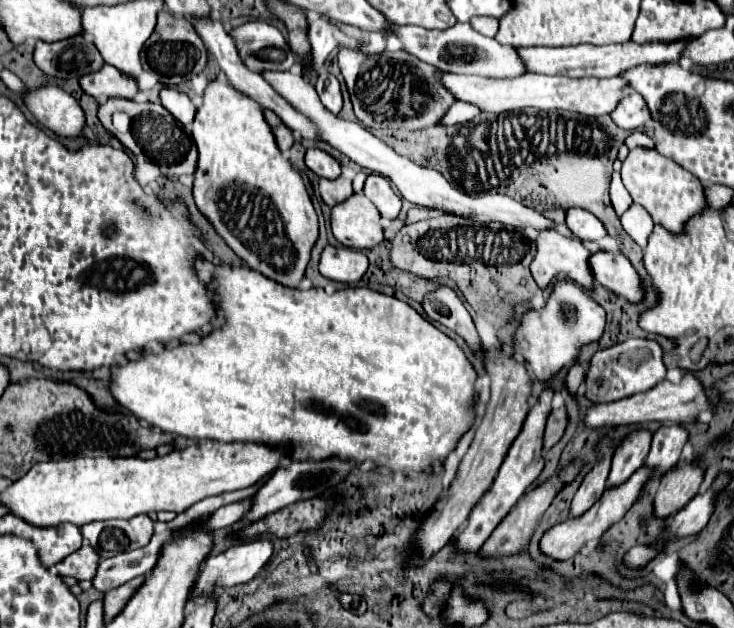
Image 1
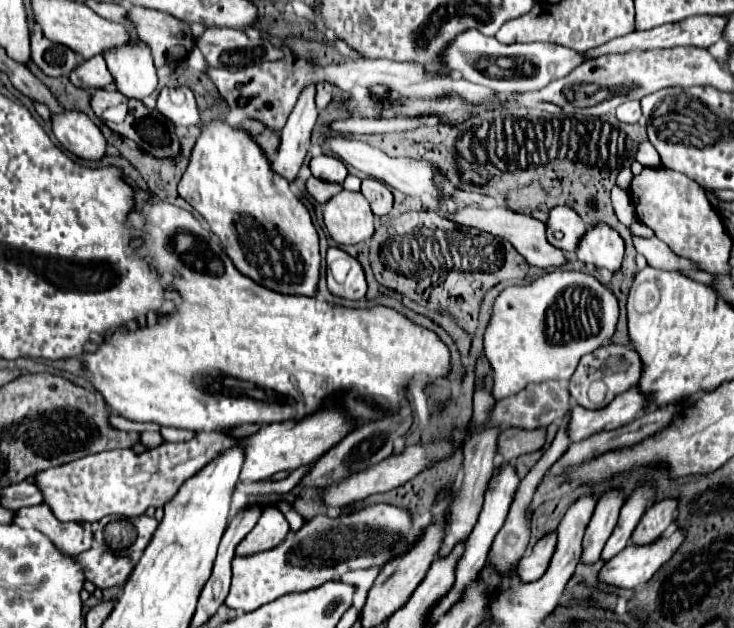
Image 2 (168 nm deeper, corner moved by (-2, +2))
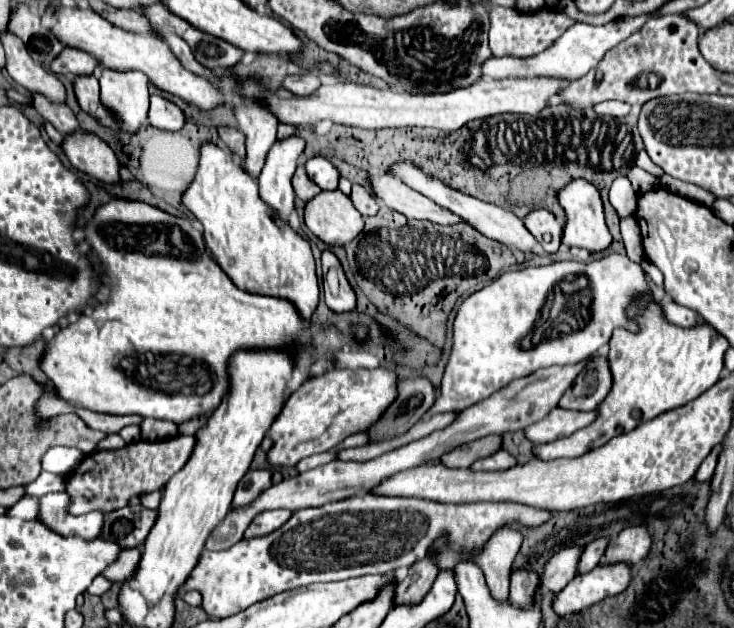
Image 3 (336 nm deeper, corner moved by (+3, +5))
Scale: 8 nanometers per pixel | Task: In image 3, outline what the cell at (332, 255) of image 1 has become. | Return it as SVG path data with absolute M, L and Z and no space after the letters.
M339 272L339 292L335 298L327 298L327 306L337 314L355 310L355 292L351 290L343 272Z

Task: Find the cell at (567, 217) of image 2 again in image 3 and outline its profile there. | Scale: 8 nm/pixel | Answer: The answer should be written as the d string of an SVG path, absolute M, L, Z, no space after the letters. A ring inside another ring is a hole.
M533 210L533 212L529 212L525 216L523 224L541 242L545 252L549 252L549 254L557 252L557 248L561 244L561 230L563 230L563 226L555 220L555 216L551 212L547 212L547 210ZM545 234L551 236L549 244L543 244L543 236Z

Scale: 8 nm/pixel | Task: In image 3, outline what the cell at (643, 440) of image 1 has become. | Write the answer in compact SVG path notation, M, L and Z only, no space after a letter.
M575 546L553 554L551 560L545 564L543 572L539 574L539 586L547 588L553 594L561 592L577 572L577 558L581 550L581 546Z

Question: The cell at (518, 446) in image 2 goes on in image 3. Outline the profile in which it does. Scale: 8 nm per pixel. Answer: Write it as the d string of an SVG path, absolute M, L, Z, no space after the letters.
M483 436L479 440L461 444L457 448L453 448L451 452L441 456L441 464L449 466L449 468L469 468L475 460L485 458L493 452L497 452L501 448L501 438L499 436Z

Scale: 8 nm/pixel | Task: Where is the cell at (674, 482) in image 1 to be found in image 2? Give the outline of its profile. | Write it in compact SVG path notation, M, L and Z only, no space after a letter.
M674 497L656 501L654 505L650 505L650 509L646 509L644 517L640 519L640 523L632 535L634 543L646 545L646 543L658 539L674 523L676 509L678 509L678 499L674 499Z

